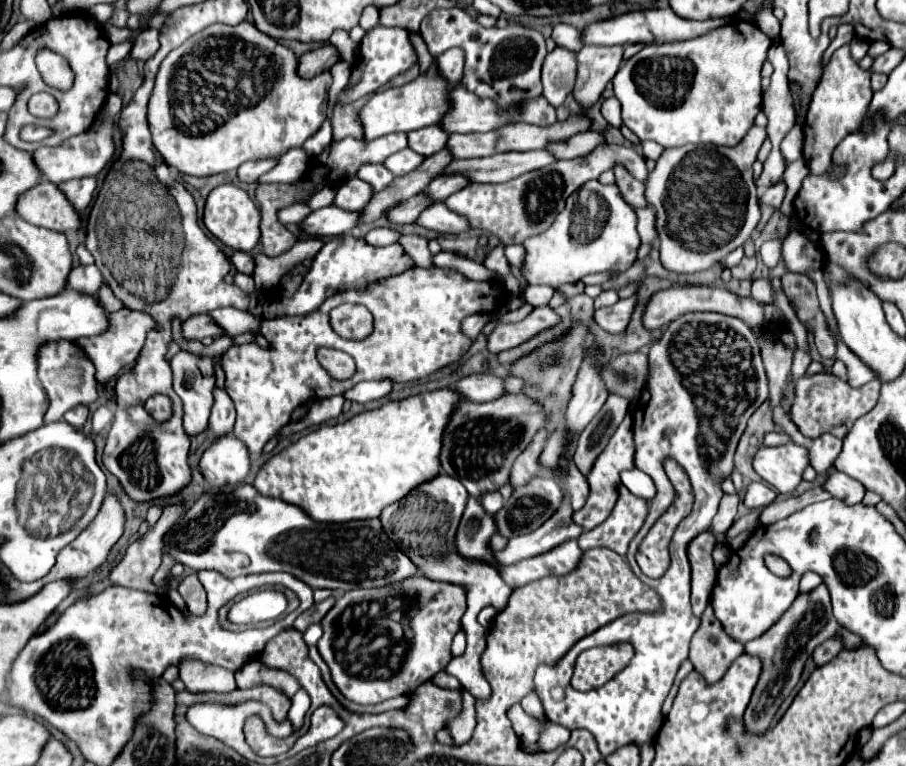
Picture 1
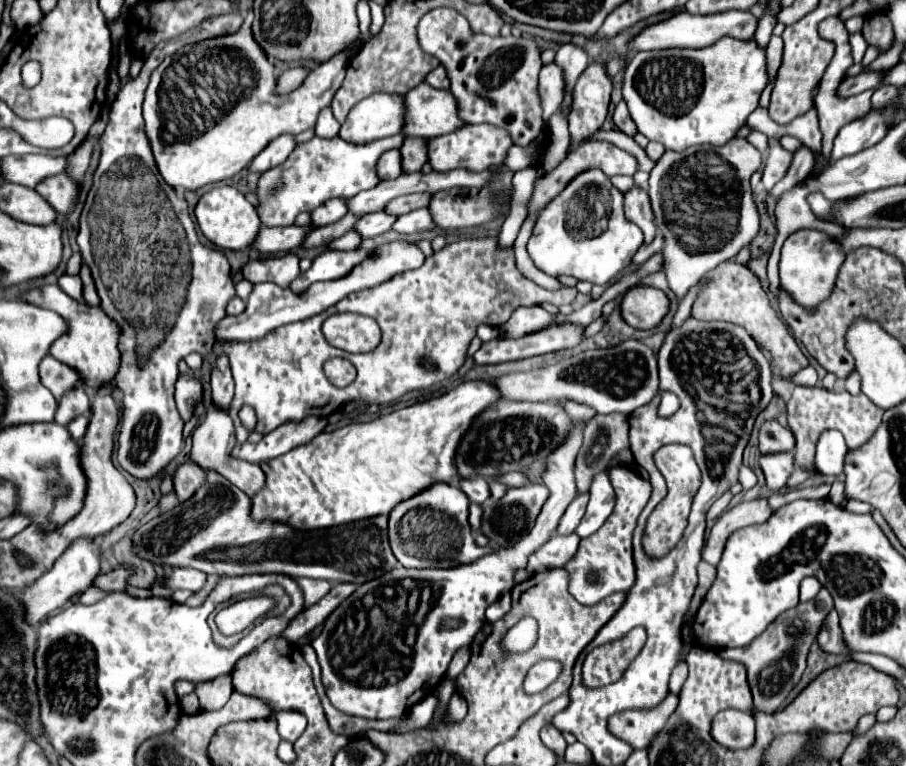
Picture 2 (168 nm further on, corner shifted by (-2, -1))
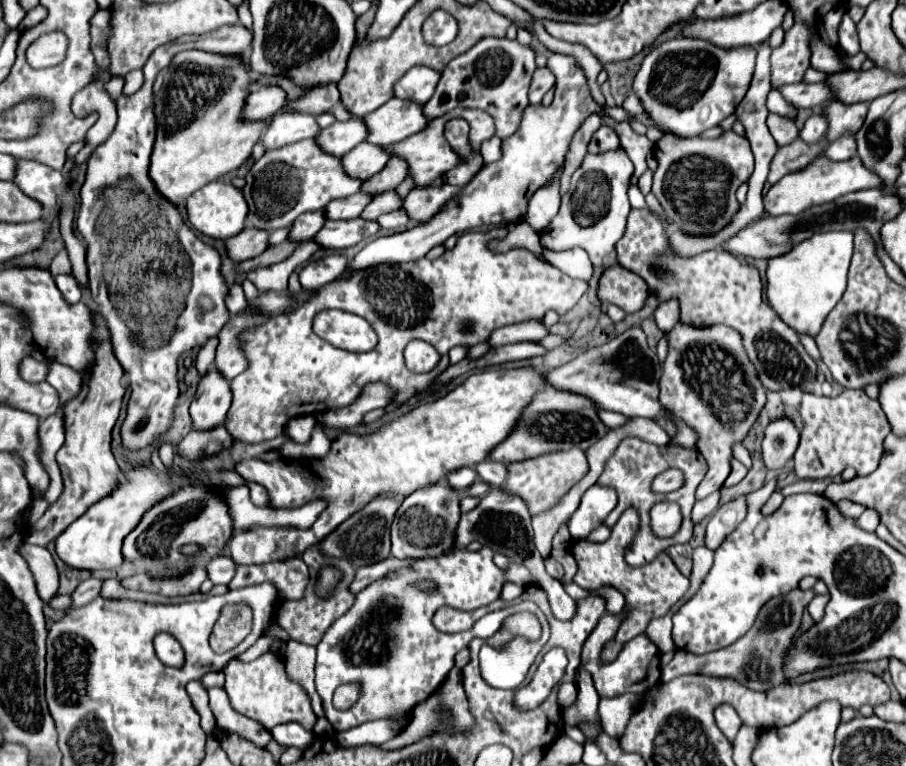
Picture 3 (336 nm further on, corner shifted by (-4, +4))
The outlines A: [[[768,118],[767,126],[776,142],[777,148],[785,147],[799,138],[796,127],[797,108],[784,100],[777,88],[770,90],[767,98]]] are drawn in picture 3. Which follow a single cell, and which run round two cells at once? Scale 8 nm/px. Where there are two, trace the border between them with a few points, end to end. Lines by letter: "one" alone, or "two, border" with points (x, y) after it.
A: two, border (769, 113), (771, 112), (795, 121)

